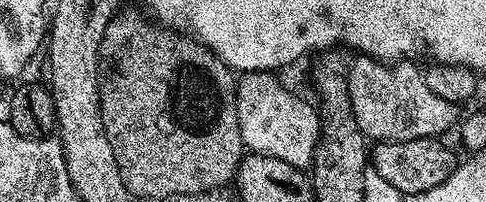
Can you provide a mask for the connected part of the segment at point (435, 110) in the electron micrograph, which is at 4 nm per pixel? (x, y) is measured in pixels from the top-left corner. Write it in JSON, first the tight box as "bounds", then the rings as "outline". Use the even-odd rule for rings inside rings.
{"bounds":[349,55,459,142],"outline":[[[358,55],[349,65],[349,97],[351,110],[355,114],[357,128],[373,142],[404,142],[432,136],[444,137],[449,127],[456,125],[459,120],[458,105],[439,98],[439,94],[427,87],[422,69],[416,68],[413,62],[382,62],[372,56]]]}

